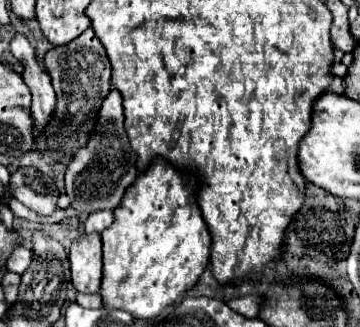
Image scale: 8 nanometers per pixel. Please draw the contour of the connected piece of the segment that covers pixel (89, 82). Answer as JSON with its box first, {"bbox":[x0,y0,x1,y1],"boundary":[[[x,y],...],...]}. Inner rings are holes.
{"bbox":[33,29,111,163],"boundary":[[[87,29],[81,37],[73,39],[67,45],[51,47],[45,53],[43,63],[53,79],[61,117],[57,107],[43,131],[37,131],[37,127],[33,127],[33,141],[39,155],[51,155],[55,163],[67,163],[73,157],[73,151],[79,151],[89,143],[89,137],[97,123],[97,111],[111,91],[111,63],[93,29]]]}

